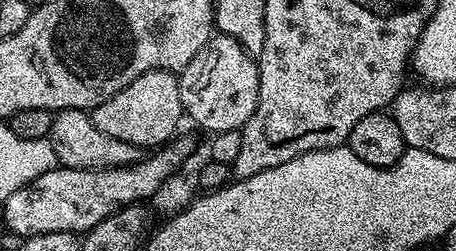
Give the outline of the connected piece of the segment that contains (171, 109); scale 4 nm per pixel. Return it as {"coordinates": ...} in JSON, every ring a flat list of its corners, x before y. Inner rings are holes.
{"coordinates":[[154,69,129,83,117,95,102,101,90,110,91,122,97,131,105,131,113,139,121,139,124,143,133,143,144,151,162,147,176,136,175,128,179,120,184,120,179,78,172,70]]}

